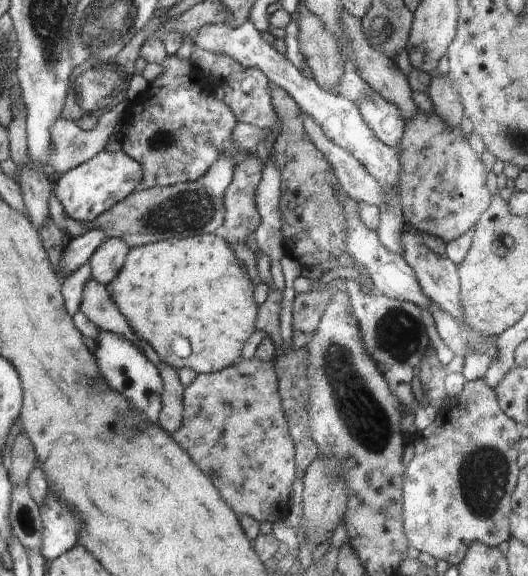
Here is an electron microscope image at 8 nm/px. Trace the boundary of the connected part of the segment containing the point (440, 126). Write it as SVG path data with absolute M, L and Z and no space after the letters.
M418 111L413 118L406 122L406 134L399 144L399 156L401 160L401 178L393 197L400 205L402 216L408 228L414 229L420 234L434 235L445 243L463 236L467 230L475 228L478 221L490 207L489 192L485 186L485 168L479 156L475 154L468 140L463 134L462 128L457 124L450 124L437 114Z

